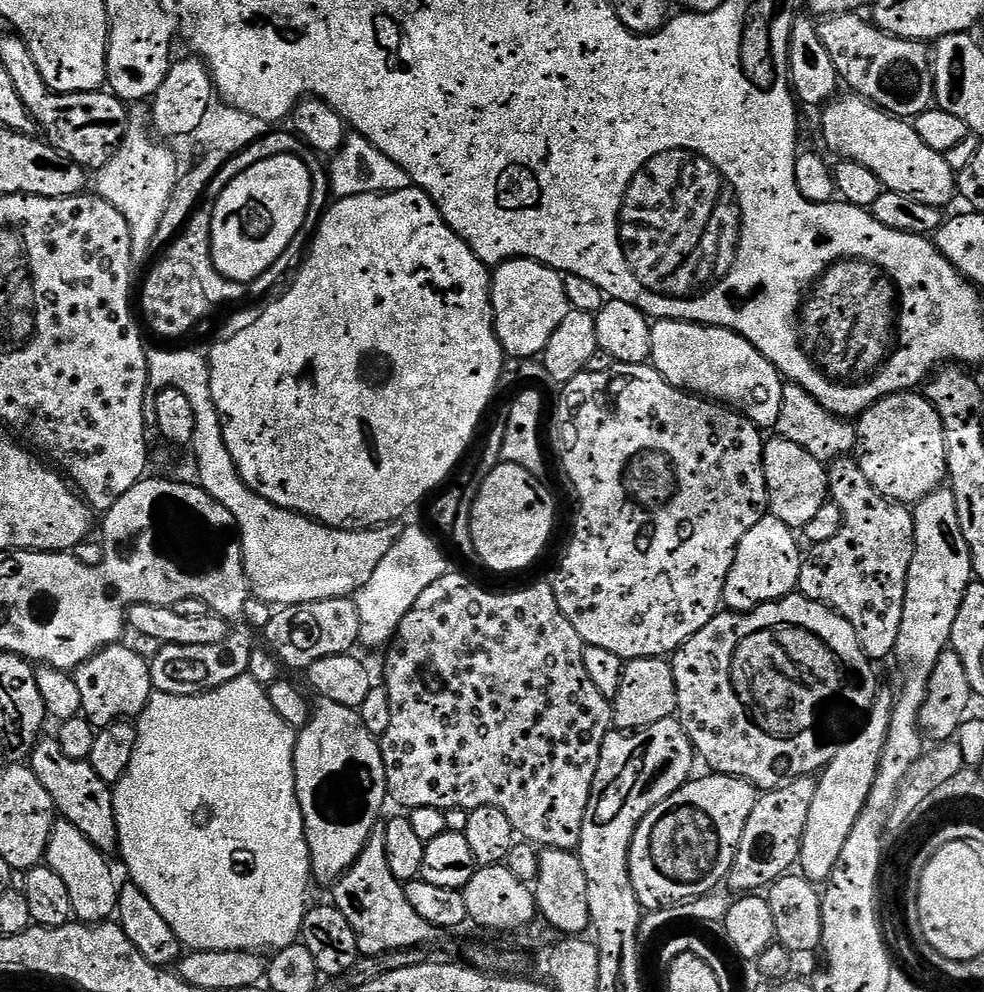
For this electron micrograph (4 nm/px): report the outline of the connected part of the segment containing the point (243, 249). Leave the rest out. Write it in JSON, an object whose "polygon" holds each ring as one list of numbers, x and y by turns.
{"polygon":[[280,152,265,160,256,160,244,168,220,192,212,208,212,266,228,280,251,285,278,262,278,258,297,239,312,208,312,172,300,156]]}

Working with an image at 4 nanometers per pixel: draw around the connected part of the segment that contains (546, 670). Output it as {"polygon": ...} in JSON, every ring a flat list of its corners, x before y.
{"polygon":[[456,570,438,579,418,597,418,602,396,628,396,634,387,649,388,661,384,664,382,687,390,698,390,726,386,734,379,737,382,762,386,766,388,795,401,804,401,809,411,810,422,806,450,809,461,808,472,812,482,806,494,806,510,818,517,837,541,849,557,848,567,852,579,849,582,838,582,822,589,819,592,803,592,783,598,770,598,758,602,754,602,742,613,731,613,701,602,698,594,686,590,674,586,674,584,639,570,626,570,618,562,614,558,598,551,583,532,584,521,592,487,592,472,580,467,580]]}

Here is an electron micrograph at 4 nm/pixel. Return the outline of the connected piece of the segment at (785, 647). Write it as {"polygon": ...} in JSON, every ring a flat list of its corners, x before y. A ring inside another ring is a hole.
{"polygon":[[799,594,784,596,781,600,775,600,769,604,758,606,752,612,721,611,698,634,694,634,680,649,672,653,670,663,674,670,674,682,678,690,678,706,676,711,682,727,690,738,697,757,709,764,713,773,721,776,733,776,744,780,747,784,753,784,761,793,773,792,775,788,786,786,803,776,815,777,823,772,824,767,838,754,838,750,853,735,854,729,865,719,866,714,872,709,878,695,876,688,876,672,873,661,860,649,860,639,834,609,826,607,822,602,814,602,810,598]]}

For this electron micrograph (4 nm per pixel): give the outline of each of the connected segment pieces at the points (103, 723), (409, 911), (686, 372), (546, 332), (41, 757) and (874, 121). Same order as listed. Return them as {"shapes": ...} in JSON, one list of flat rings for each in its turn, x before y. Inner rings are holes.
{"shapes":[[[121,642,94,654,86,663,75,669,76,685,82,693,80,711,85,720,99,730,117,724,119,720,131,721,146,710,152,693,152,665,142,659,132,646]],[[377,830,372,833,360,857,336,881,331,892,334,906,342,914,346,914,346,922,350,922,358,938,361,957,420,950,428,946,424,944,432,944,442,936,441,929,423,920,414,911,414,906,406,902,404,884,398,878,394,878,394,874,390,874,383,831]],[[657,320,652,324,650,346,650,363,670,386,741,412,761,430,775,429,785,381,744,336,729,328,711,328,709,324,692,324,688,320]],[[508,260,499,265,491,277,492,314,501,348,509,357,523,362,530,361,531,356,539,357,546,342,550,342,550,334,558,330,562,318,570,311,564,276,537,260]],[[41,739,30,757,30,767,34,770,38,782,46,786,46,794,50,794,57,813,63,819,78,826,78,830,82,830,82,834,86,834,86,838,90,838,90,842,94,842,100,852,115,853,119,849,120,838,112,801,113,785,102,782,102,778,94,774,87,760,75,760,64,753,59,739,48,739]],[[847,95,833,99,822,112,824,140,830,151,837,152,840,160,862,162,866,170,874,170,889,192,906,194,939,209,957,199,957,173,944,161,944,153,930,150,907,119,893,116,863,96]]]}

